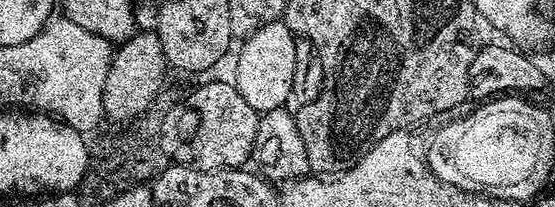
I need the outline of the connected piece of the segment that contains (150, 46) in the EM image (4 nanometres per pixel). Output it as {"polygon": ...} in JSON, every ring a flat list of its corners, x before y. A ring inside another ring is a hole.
{"polygon":[[139,31,114,49,108,76,104,79,104,117,109,121,130,123,150,112,150,106,163,92,168,66,164,47,160,47,157,32],[131,120,131,121,130,121]]}

